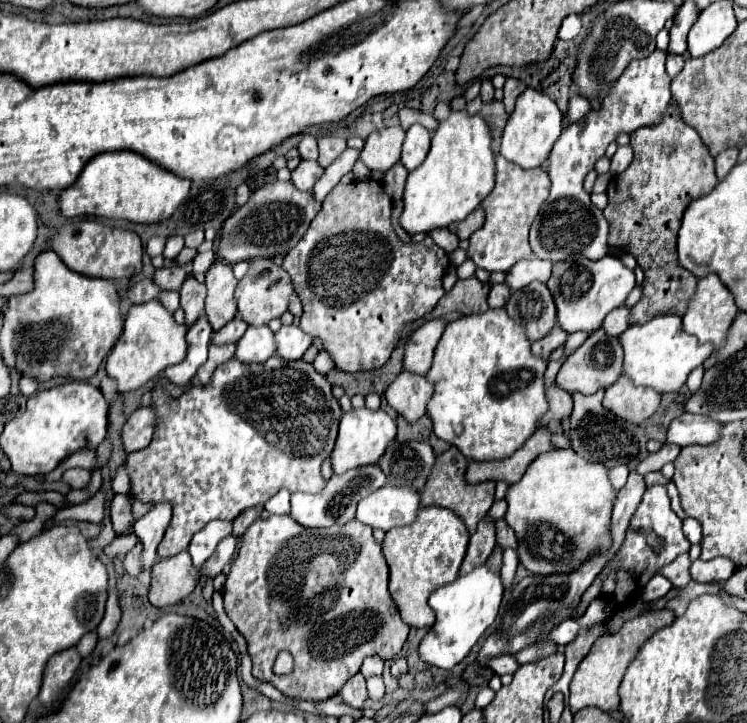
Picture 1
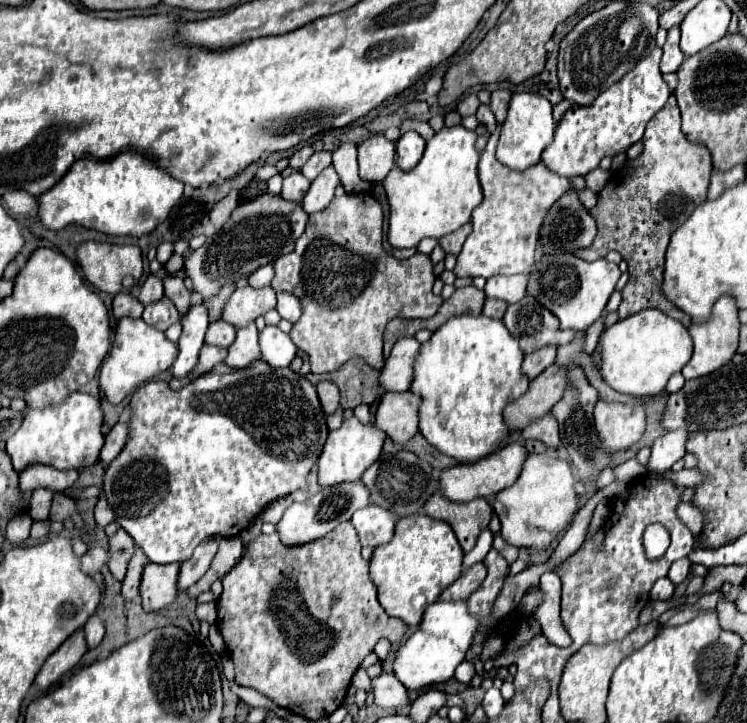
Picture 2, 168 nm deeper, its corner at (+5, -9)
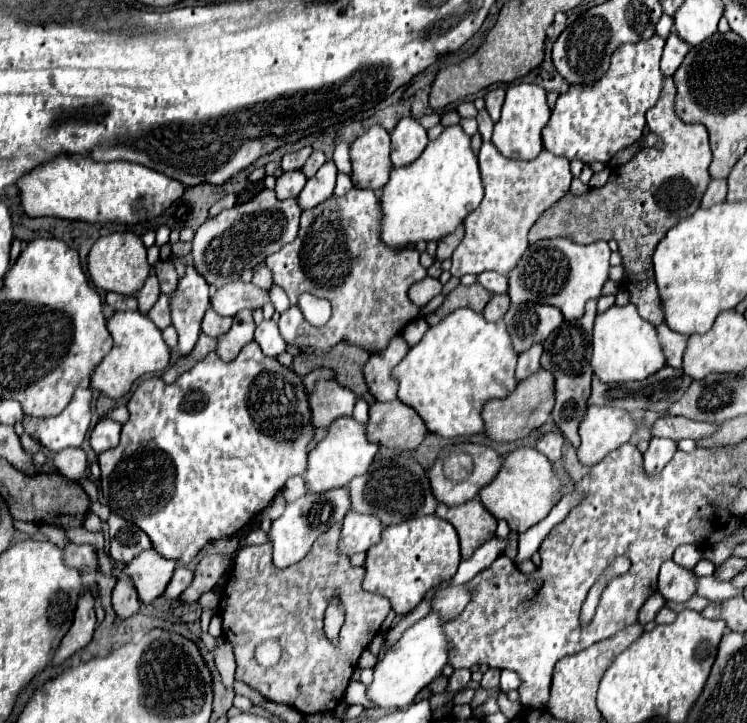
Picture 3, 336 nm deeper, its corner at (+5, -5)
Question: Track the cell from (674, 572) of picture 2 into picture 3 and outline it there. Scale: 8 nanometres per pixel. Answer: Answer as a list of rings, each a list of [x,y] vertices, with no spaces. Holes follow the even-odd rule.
[[[694,544],[680,546],[680,548],[674,552],[674,562],[676,562],[678,566],[682,566],[682,568],[688,568],[688,570],[692,570],[692,568],[698,564],[700,558],[702,558],[702,552],[700,552],[700,548],[694,546]]]

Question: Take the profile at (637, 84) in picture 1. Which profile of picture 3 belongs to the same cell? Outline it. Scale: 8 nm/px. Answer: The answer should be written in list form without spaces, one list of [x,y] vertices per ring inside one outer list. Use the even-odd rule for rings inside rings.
[[[654,34],[650,42],[640,42],[640,44],[626,44],[620,46],[614,52],[610,70],[594,82],[594,86],[570,86],[568,92],[560,94],[552,118],[542,130],[542,142],[548,152],[554,156],[564,156],[568,160],[582,160],[582,162],[608,162],[618,150],[628,148],[630,144],[638,142],[638,138],[644,132],[646,126],[646,112],[660,100],[662,94],[662,84],[664,84],[664,74],[660,72],[660,56],[662,56],[664,40]]]

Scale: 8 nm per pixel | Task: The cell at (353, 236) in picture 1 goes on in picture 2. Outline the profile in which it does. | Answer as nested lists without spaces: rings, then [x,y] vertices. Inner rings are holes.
[[[344,194],[342,198],[334,198],[328,208],[316,212],[316,214],[310,214],[308,218],[308,226],[304,230],[304,234],[298,238],[296,242],[296,248],[294,252],[286,254],[286,256],[280,256],[276,258],[274,262],[274,268],[276,268],[276,276],[272,280],[272,288],[276,292],[292,292],[294,296],[298,296],[302,300],[302,306],[304,306],[304,316],[292,326],[290,330],[290,338],[292,342],[296,344],[296,348],[304,350],[310,358],[310,370],[314,374],[324,374],[324,372],[332,372],[332,370],[338,370],[344,362],[348,362],[350,358],[358,356],[358,358],[364,358],[366,364],[370,364],[372,368],[380,370],[384,366],[382,362],[382,334],[384,334],[384,328],[388,324],[388,320],[392,318],[430,318],[438,312],[440,304],[442,304],[442,298],[440,296],[434,296],[432,294],[432,284],[436,280],[434,272],[432,272],[432,262],[426,254],[420,254],[416,252],[412,258],[408,260],[400,260],[400,258],[394,258],[392,254],[388,254],[384,248],[382,248],[382,206],[370,196],[370,194]]]

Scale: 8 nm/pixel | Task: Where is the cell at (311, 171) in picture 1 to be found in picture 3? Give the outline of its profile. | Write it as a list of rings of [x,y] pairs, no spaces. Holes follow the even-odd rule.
[[[294,170],[294,172],[284,172],[278,180],[276,180],[276,196],[280,200],[286,198],[298,198],[300,190],[306,184],[306,176],[302,174],[302,170]]]

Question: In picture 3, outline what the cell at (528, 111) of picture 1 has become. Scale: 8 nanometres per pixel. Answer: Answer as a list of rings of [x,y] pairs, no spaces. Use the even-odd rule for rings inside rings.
[[[518,84],[506,90],[502,106],[502,118],[494,126],[492,144],[506,156],[518,160],[534,160],[542,152],[540,132],[550,120],[550,108],[546,102],[546,90],[536,84]]]

